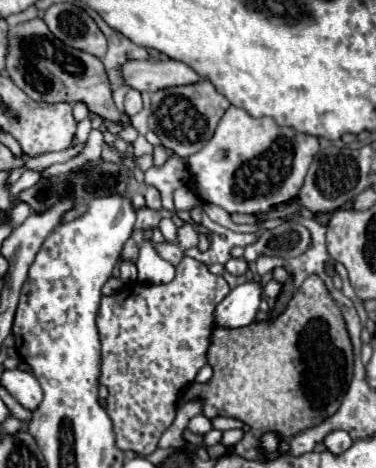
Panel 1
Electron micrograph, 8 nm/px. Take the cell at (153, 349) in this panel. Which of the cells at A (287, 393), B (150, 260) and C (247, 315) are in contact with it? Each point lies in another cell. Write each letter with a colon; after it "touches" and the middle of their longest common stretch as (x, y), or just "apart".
A: touches (208, 345)
B: touches (159, 284)
C: touches (216, 305)

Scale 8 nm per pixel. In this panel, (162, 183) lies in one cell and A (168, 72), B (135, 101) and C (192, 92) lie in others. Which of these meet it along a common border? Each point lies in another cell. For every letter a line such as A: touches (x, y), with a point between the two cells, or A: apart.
A: apart
B: apart
C: touches (180, 155)

